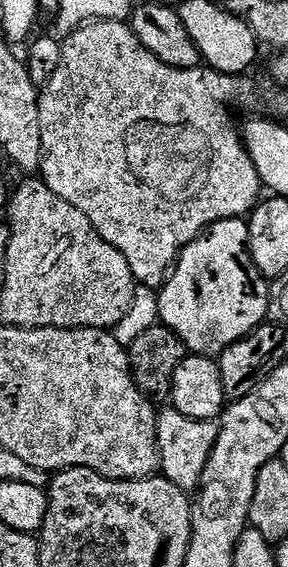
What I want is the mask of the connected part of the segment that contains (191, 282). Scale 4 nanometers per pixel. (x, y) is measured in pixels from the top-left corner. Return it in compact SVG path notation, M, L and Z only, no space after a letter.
M222 220L206 228L189 246L183 248L182 254L167 283L158 289L158 319L187 347L188 353L197 356L217 358L233 342L245 338L254 328L267 320L269 294L271 286L266 276L262 276L251 257L249 250L249 226L247 220Z

